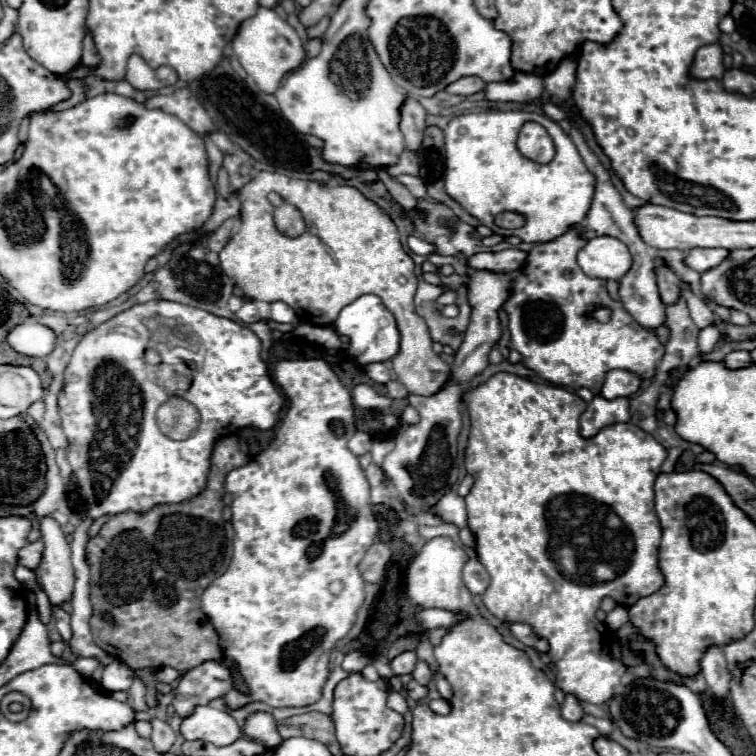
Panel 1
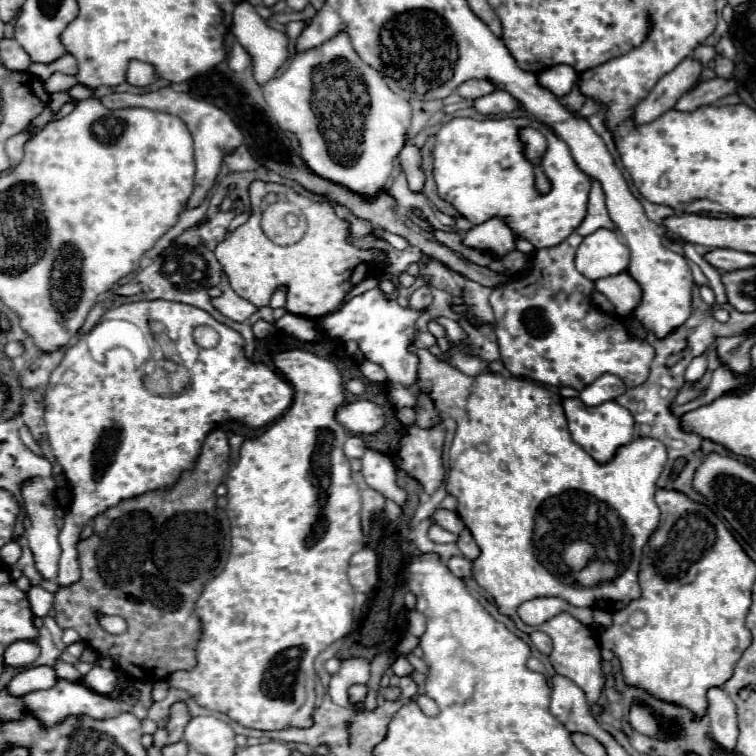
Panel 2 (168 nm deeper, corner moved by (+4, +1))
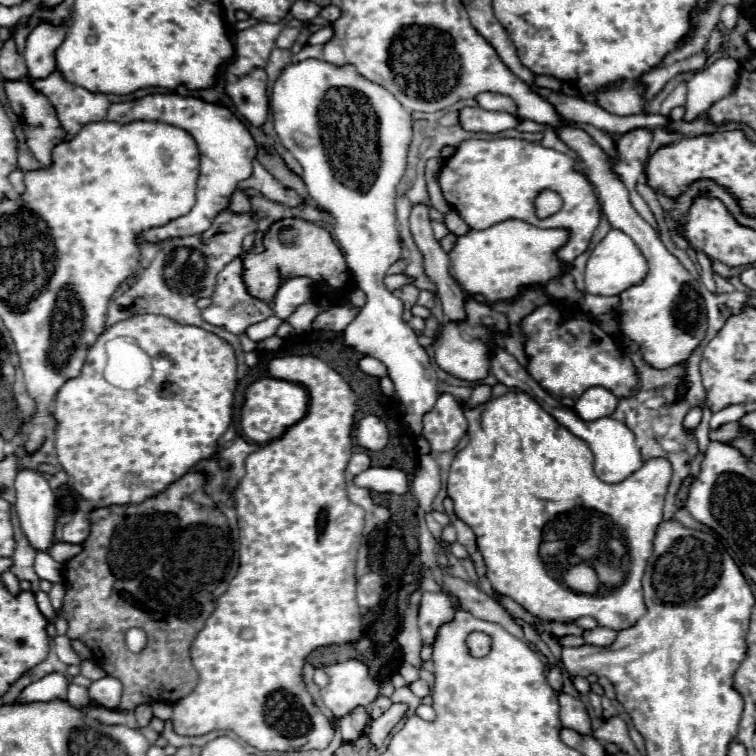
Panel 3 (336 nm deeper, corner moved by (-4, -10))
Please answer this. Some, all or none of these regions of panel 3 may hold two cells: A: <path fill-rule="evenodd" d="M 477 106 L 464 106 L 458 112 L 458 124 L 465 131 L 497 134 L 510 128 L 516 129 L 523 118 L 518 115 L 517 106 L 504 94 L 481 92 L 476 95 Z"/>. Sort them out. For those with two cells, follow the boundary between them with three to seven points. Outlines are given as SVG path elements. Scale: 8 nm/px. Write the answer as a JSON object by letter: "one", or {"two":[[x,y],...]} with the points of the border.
{"A":{"two":[[477,106],[479,105],[485,109],[505,111],[513,115],[519,122]]}}

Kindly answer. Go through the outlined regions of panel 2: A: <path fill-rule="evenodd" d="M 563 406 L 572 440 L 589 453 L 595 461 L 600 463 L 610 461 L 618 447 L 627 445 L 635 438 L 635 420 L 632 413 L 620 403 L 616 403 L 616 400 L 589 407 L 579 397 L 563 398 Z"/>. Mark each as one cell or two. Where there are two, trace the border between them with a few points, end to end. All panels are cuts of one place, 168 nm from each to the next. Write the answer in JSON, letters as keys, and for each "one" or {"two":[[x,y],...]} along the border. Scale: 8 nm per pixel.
{"A":"one"}

